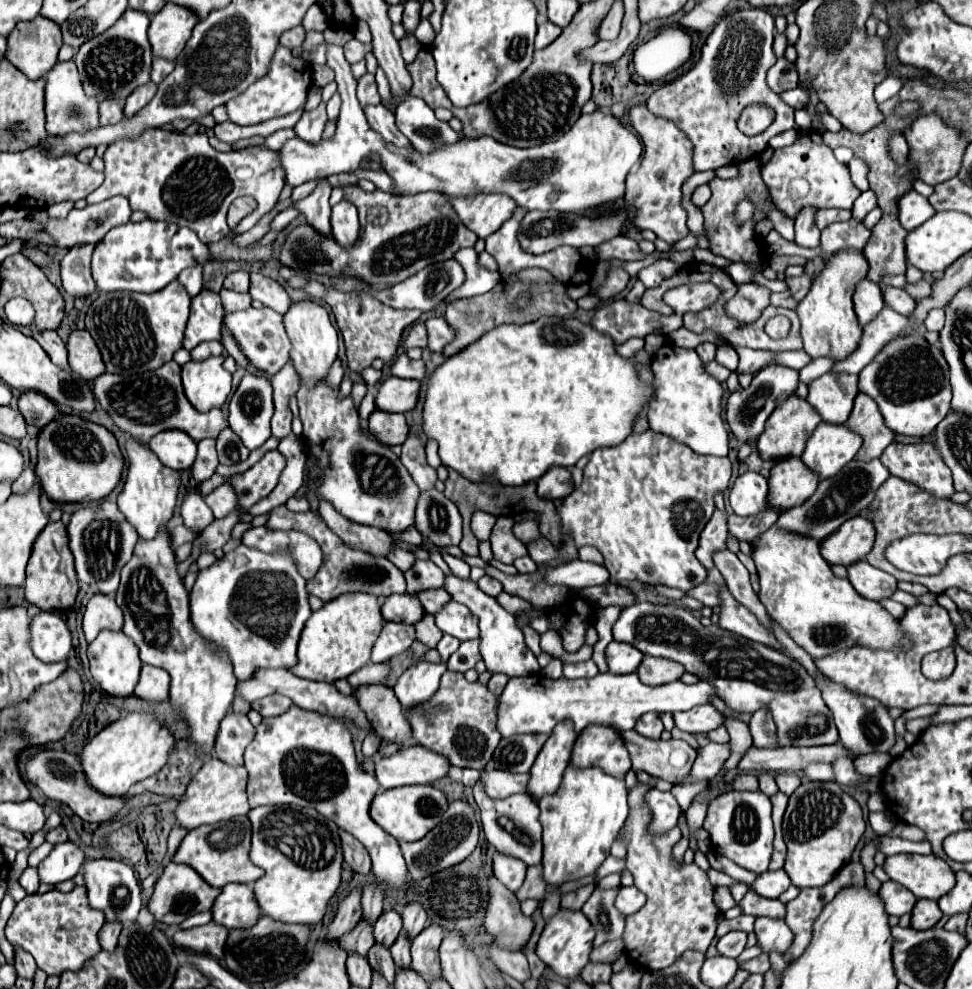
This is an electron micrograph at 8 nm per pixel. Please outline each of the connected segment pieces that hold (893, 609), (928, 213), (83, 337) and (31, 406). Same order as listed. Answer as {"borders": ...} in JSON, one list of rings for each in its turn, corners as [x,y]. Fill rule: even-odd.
{"borders":[[[[880,599],[880,603],[882,603],[882,607],[884,607],[890,615],[894,615],[894,619],[900,619],[900,617],[904,615],[904,611],[906,611],[904,605],[900,605],[900,603],[892,601],[892,599]]],[[[914,189],[906,191],[906,195],[902,195],[902,199],[898,201],[898,219],[900,219],[902,227],[908,231],[926,223],[934,213],[936,211],[928,203],[928,199],[922,197],[920,193],[916,193]]],[[[72,331],[68,339],[68,361],[74,373],[82,379],[92,381],[106,371],[102,363],[102,355],[96,347],[96,341],[88,331]]],[[[24,391],[18,397],[18,409],[22,411],[26,423],[38,429],[48,425],[58,415],[58,407],[46,395],[36,391]]]]}

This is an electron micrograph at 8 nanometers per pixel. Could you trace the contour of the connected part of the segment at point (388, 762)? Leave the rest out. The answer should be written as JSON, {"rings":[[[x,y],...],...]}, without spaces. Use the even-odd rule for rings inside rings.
{"rings":[[[410,745],[396,751],[390,757],[376,759],[376,779],[382,789],[402,785],[428,785],[448,775],[448,759],[424,749],[422,745]]]}

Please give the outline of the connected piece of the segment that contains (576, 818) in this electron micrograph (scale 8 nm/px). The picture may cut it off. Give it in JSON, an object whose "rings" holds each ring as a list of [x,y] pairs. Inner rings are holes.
{"rings":[[[568,767],[558,791],[542,797],[540,823],[542,823],[542,877],[548,885],[564,885],[582,877],[594,875],[602,861],[610,855],[610,847],[616,841],[620,829],[628,817],[628,791],[624,781],[618,781],[596,767],[576,769]]]}

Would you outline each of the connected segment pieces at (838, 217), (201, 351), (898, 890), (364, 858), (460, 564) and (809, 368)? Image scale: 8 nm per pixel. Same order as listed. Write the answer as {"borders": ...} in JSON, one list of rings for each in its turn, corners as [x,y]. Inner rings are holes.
{"borders":[[[[818,209],[816,211],[816,227],[822,231],[826,229],[830,223],[836,223],[836,221],[848,221],[852,217],[850,211],[844,211],[844,209]]],[[[204,341],[190,355],[194,361],[202,361],[210,355],[222,355],[222,351],[224,351],[224,345],[220,341]]],[[[896,881],[882,883],[878,895],[884,901],[884,907],[886,907],[888,915],[898,915],[900,917],[904,913],[910,913],[914,903],[916,903],[916,897],[906,887],[900,887],[900,883],[896,883]]],[[[340,833],[340,839],[342,839],[342,849],[344,849],[344,859],[348,863],[348,867],[354,871],[354,873],[364,873],[368,875],[370,873],[370,855],[368,851],[364,849],[364,845],[354,839],[352,835],[348,833]]],[[[444,553],[444,561],[448,563],[448,567],[452,569],[452,573],[454,573],[456,577],[460,577],[460,579],[470,579],[470,567],[468,567],[462,559]]],[[[820,357],[820,359],[814,359],[812,363],[808,363],[804,369],[800,369],[800,381],[804,381],[806,385],[810,383],[810,381],[814,381],[816,377],[820,377],[820,375],[824,375],[826,371],[830,371],[832,367],[834,367],[834,359],[824,359],[824,357]]]]}

